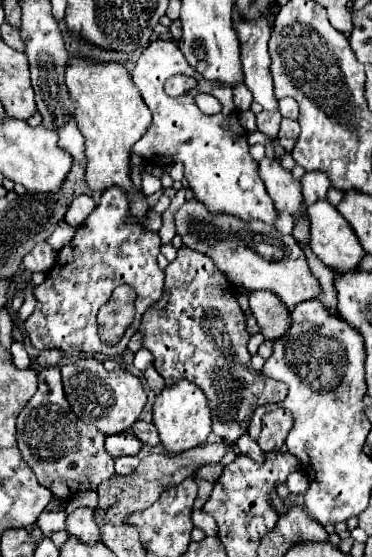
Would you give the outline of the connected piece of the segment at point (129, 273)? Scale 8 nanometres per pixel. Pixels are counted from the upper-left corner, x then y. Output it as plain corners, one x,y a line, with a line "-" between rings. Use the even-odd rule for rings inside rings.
118,186
108,188
102,194
96,210
86,218
84,230
78,232
72,242
58,252
56,264
50,268
46,282
36,286
34,296
38,304
34,314
24,322
24,328
38,350
62,348
68,352
68,356
76,356
80,352
118,356
126,350
130,336
138,330
146,308
162,296
164,272
156,264
156,256
160,252
160,234
144,230
134,222
126,222
126,210
126,192
-
120,284
130,284
138,292
138,298
134,301
136,312
122,340
116,346
108,346
98,336
96,316
98,310
110,300
112,290

